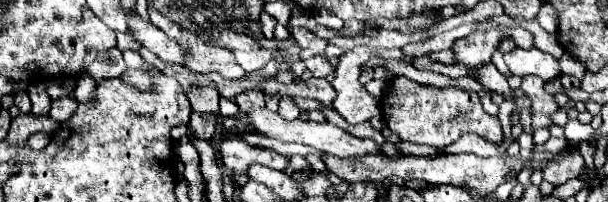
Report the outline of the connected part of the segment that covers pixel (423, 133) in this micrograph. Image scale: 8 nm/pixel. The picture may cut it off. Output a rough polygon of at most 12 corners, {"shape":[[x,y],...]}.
{"shape":[[397,76],[381,100],[403,142],[503,144],[475,92]]}

